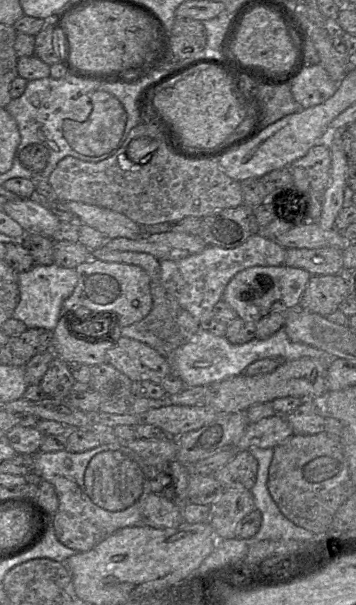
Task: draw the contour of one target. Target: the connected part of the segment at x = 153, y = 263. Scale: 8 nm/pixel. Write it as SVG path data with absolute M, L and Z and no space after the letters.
M101 247L92 251L92 259L105 262L125 263L140 266L150 278L150 290L152 296L152 309L150 313L141 321L130 326L123 327L120 331L121 337L136 339L157 350L162 356L168 358L179 347L188 343L192 337L202 328L201 324L194 316L185 310L169 293L161 283L160 261L149 253L139 253L132 251L110 250Z

